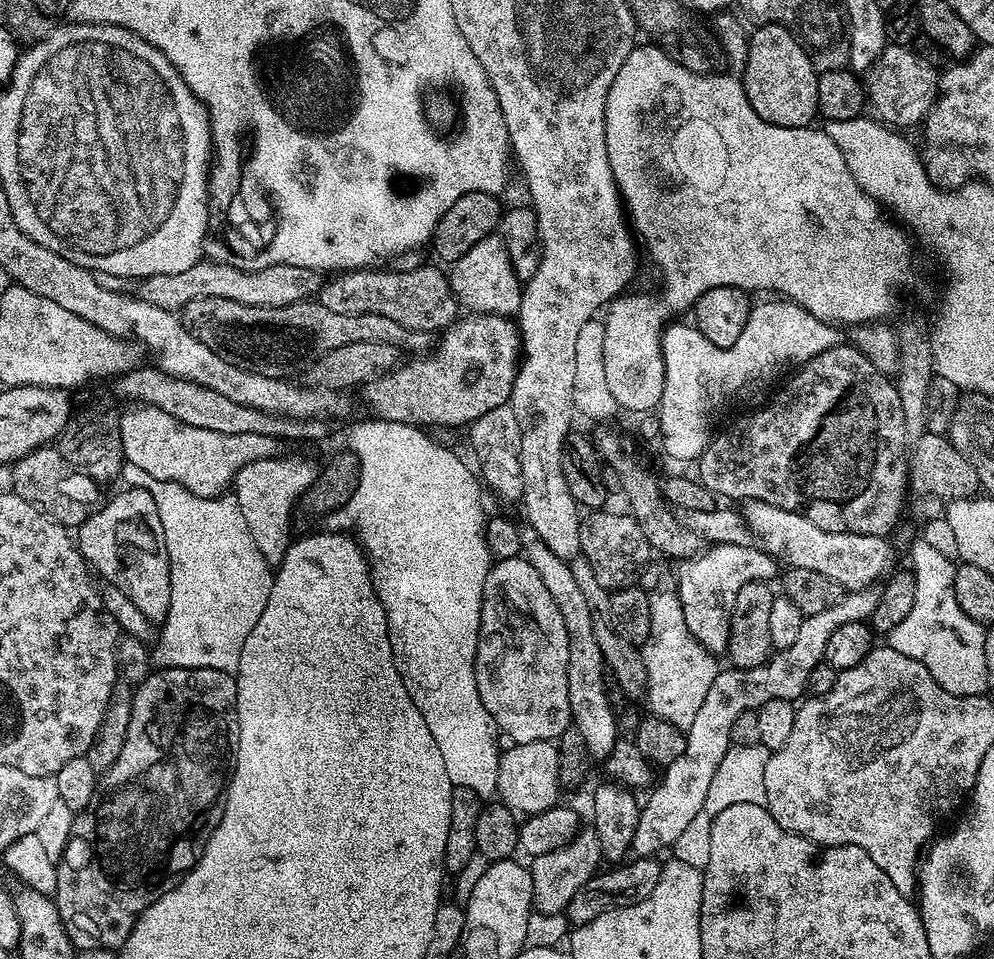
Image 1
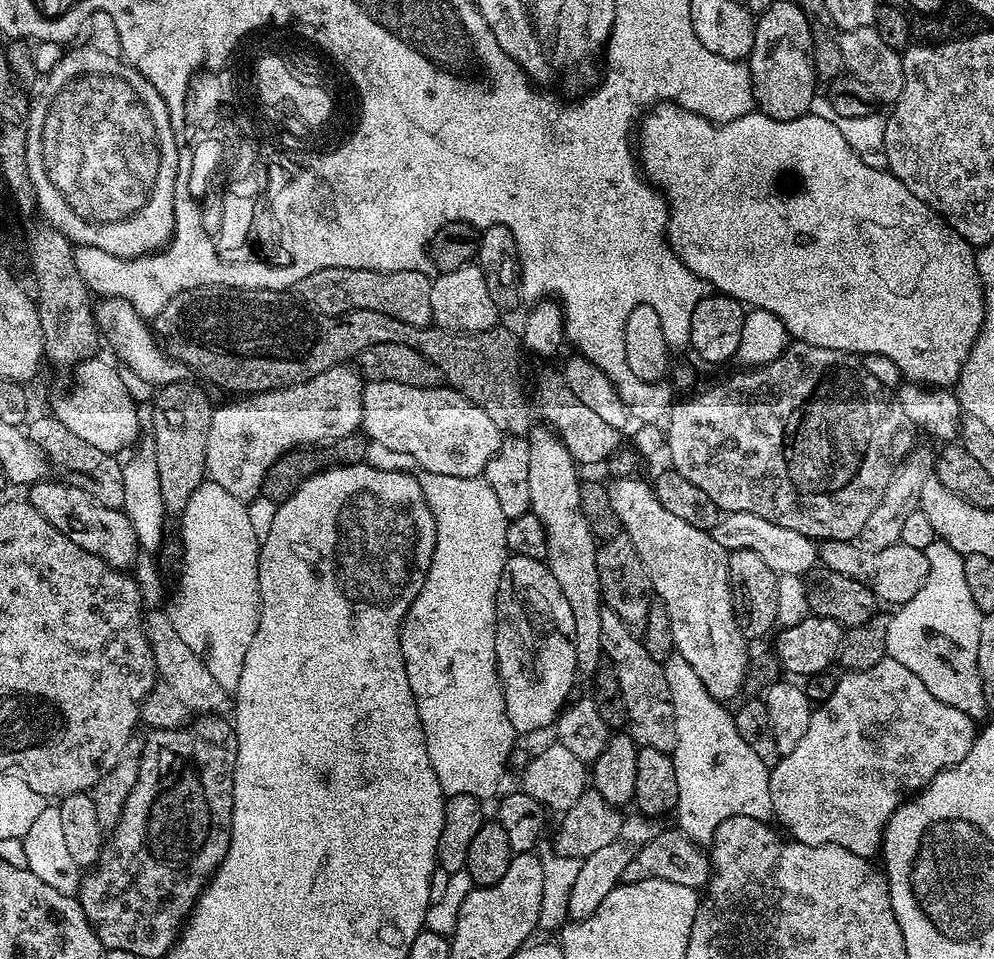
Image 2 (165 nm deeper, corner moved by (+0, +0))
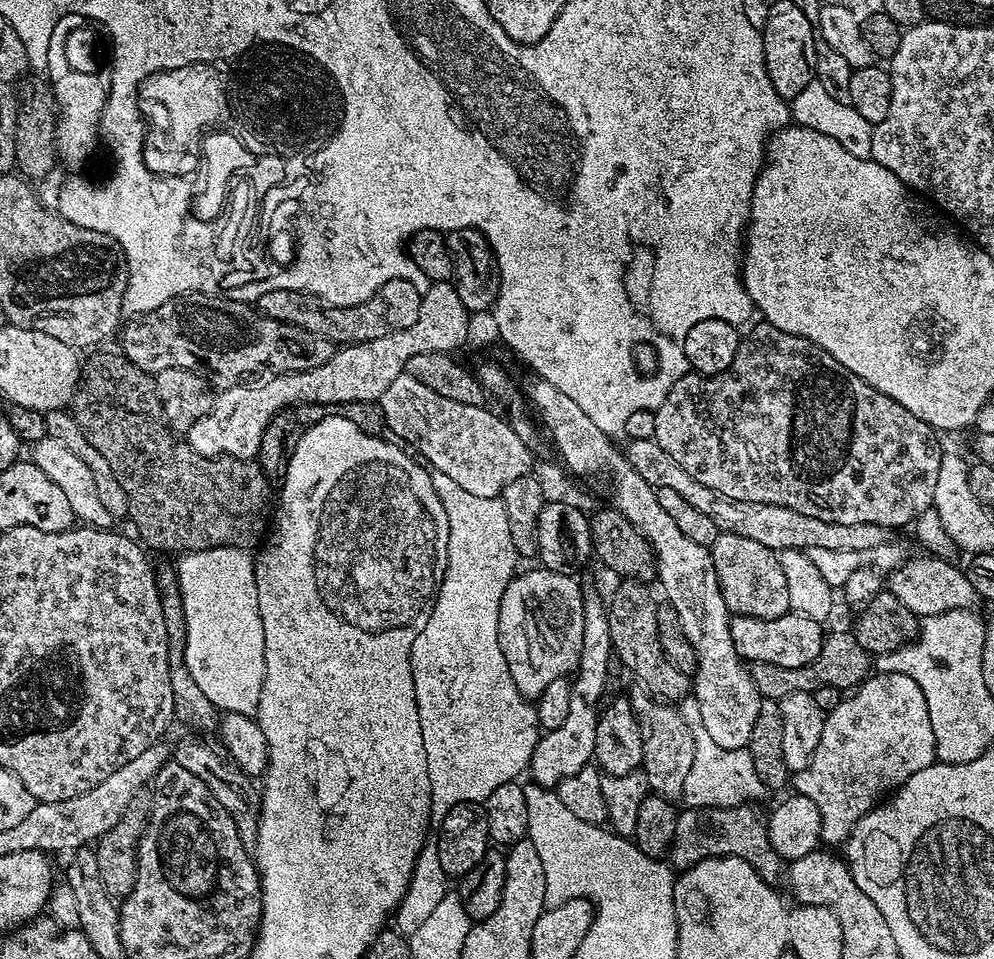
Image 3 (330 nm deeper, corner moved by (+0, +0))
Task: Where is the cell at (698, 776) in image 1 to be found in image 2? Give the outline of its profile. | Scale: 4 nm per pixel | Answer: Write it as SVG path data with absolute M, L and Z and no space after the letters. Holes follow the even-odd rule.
M643 814L635 815L624 816L622 830L618 830L618 838L614 838L614 842L609 842L607 846L594 850L594 854L583 857L579 863L581 864L580 870L568 888L568 912L572 915L569 917L573 921L590 918L590 914L594 914L594 910L598 910L598 906L606 902L606 894L610 894L610 890L614 890L621 883L622 870L630 866L634 854L638 854L638 850L642 850L646 842L650 842L662 831L661 825L656 825L659 823L655 819Z

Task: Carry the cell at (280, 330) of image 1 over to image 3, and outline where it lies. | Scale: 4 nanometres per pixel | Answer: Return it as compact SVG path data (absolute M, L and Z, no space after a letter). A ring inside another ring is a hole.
M195 294L177 296L176 299L154 310L131 317L123 325L119 336L119 351L127 360L134 362L134 366L138 366L144 372L155 374L171 368L190 370L207 378L208 383L216 390L238 388L242 384L254 384L287 372L310 370L314 366L322 366L322 362L329 360L338 350L333 341L304 332L293 324L272 320L269 316L257 311L251 303L222 296Z

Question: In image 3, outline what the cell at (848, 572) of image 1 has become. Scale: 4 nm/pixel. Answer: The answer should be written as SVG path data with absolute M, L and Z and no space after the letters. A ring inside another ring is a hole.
M919 554L913 558L905 559L899 568L893 568L887 573L886 588L887 591L894 594L894 598L898 598L898 602L902 602L902 606L906 606L906 610L910 610L918 618L926 616L937 616L938 614L946 614L950 610L958 610L959 608L975 609L978 604L978 597L974 586L970 586L967 575L963 571L960 572L955 568L952 560L942 560L938 556L929 556L927 554Z

